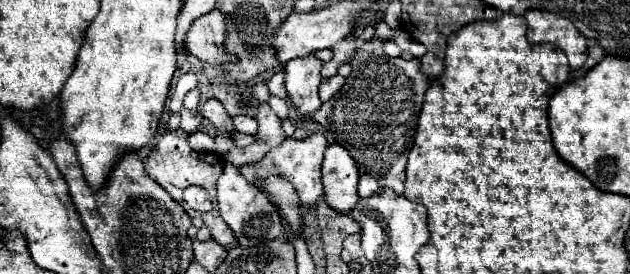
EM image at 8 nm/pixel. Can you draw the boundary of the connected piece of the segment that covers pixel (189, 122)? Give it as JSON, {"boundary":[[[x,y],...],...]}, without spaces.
{"boundary":[[[185,108],[181,110],[181,128],[183,128],[187,134],[191,134],[191,132],[199,130],[201,120],[203,120],[203,116],[201,116],[201,114],[193,114],[193,112],[185,110]]]}

